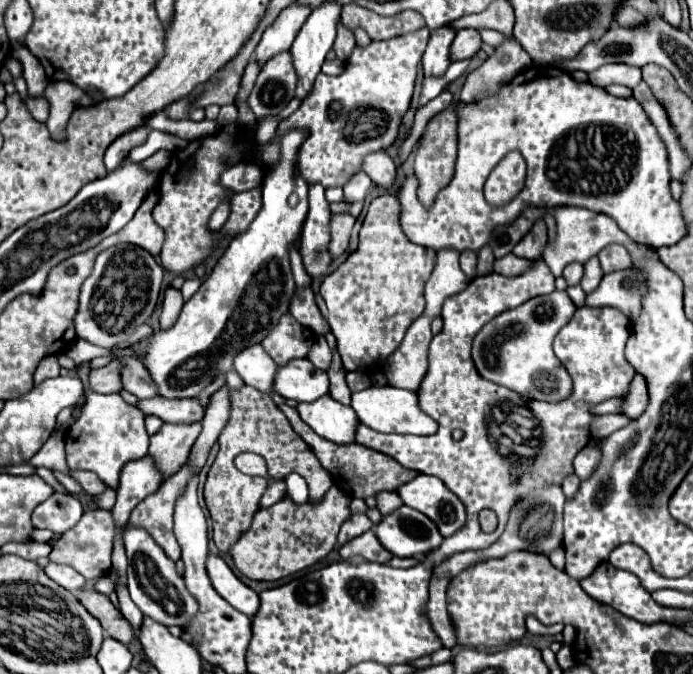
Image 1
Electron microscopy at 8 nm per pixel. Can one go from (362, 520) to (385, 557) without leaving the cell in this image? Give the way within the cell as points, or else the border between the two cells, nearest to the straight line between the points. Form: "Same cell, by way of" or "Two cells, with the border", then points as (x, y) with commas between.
Two cells, with the border (338, 547), (362, 535), (365, 531), (374, 529)

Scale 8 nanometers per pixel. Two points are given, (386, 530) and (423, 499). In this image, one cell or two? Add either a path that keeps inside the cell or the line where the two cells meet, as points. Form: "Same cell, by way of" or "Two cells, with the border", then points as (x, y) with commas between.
Two cells, with the border (404, 504), (430, 517), (437, 524), (444, 538)

